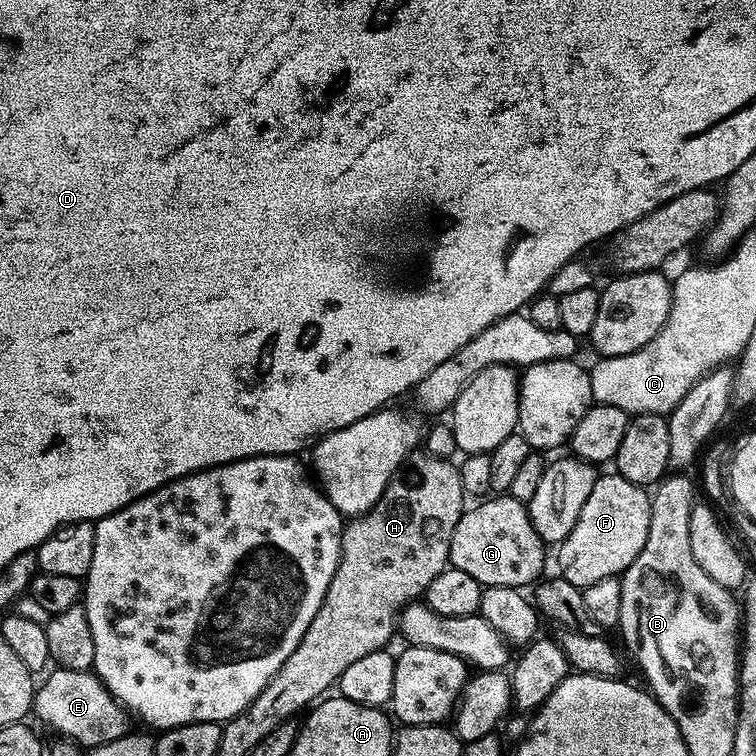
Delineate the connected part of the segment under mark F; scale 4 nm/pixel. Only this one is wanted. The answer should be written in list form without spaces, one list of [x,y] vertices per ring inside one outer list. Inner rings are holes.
[[[619,474],[611,475],[597,475],[594,490],[590,490],[590,498],[586,498],[578,522],[574,522],[574,530],[570,530],[567,538],[558,545],[559,575],[579,588],[594,586],[594,582],[602,582],[602,578],[620,576],[630,562],[642,554],[642,546],[646,546],[652,509],[649,493]]]

